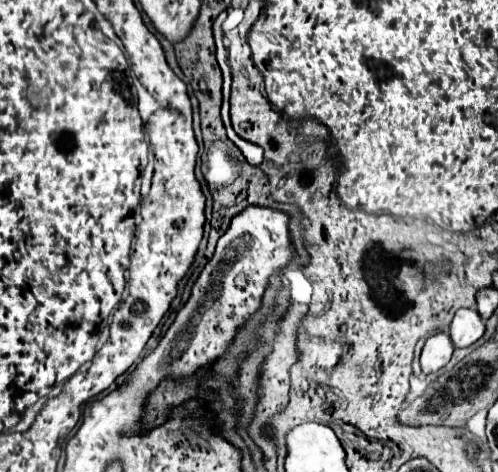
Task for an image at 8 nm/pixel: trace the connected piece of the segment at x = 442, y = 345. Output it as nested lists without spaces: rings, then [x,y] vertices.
[[[444,332],[432,334],[426,340],[424,350],[422,350],[422,356],[420,356],[422,372],[424,374],[438,372],[440,368],[444,368],[450,362],[452,352],[454,352],[454,344],[452,344],[452,340],[450,340],[448,334],[444,334]]]

